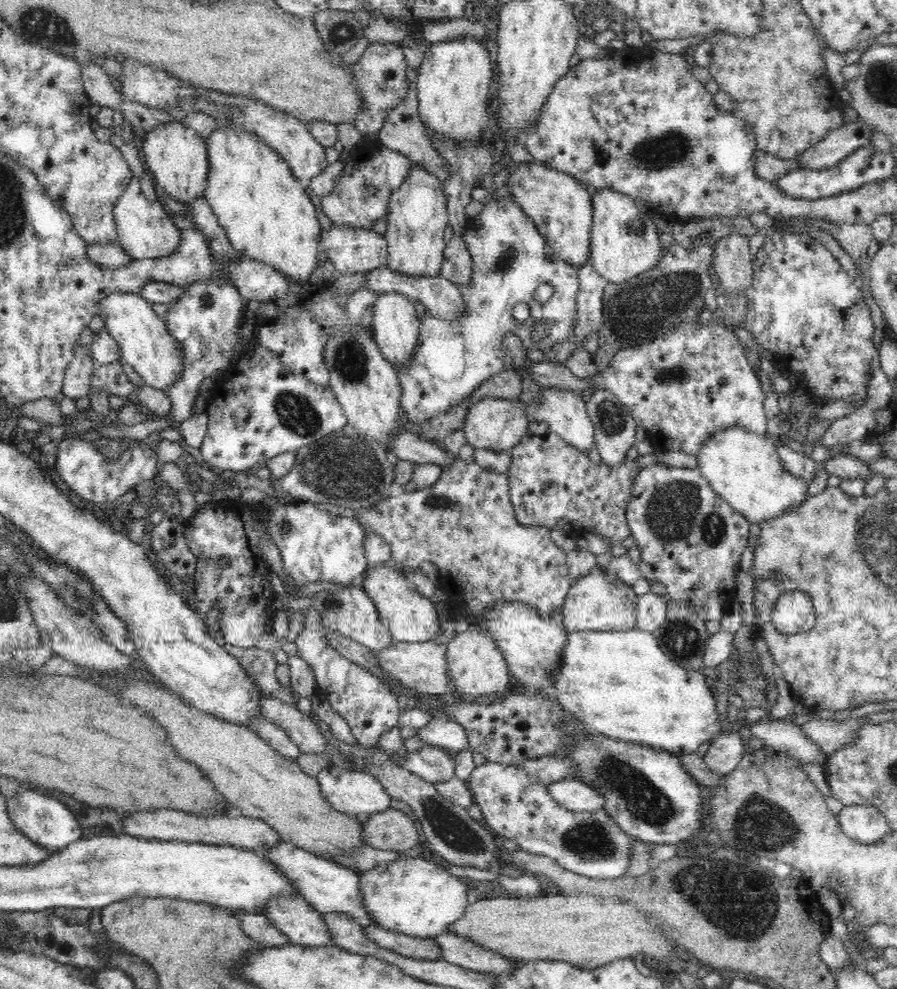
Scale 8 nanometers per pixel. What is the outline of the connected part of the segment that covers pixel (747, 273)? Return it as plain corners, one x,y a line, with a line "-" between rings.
731,232
716,243
712,268
716,283
726,290
726,294
746,291
752,284
750,243
751,236
740,232

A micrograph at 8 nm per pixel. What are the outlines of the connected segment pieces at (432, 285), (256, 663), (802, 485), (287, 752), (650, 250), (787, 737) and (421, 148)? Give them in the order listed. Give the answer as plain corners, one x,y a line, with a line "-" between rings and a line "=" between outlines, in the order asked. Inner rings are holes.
387,266
376,268
364,272
365,283
364,286
376,289
380,294
404,295
410,301
416,300
422,306
426,307
426,312
438,320
446,320
452,322
454,320
464,319
468,316
468,306
466,300
463,298
460,288
451,280
444,278
441,274
438,276
428,276
428,278
421,278
421,276
404,276
403,274
393,274
=
226,644
224,648
239,660
245,670
251,674
255,684
259,684
267,697
295,706
297,701
300,702
300,698
297,698
290,688
285,688
278,682
274,653
266,652
258,647
242,649
=
743,428
724,430
718,432
702,448
702,452
696,456
698,469
704,478
707,478
712,488
734,509
743,514
752,524
762,523
766,520
776,519
778,516
788,514
796,508
800,508
808,496
808,481
804,477
796,476
786,471
777,455
774,444
769,435
754,435
=
257,719
250,723
248,728
258,733
258,736
266,740
276,752
292,761
296,761
296,758
302,754
299,746
288,736
288,733
270,720
=
598,190
593,196
593,202
595,220
589,262
604,280
617,285
624,284
632,278
638,278
654,270
662,262
664,249
658,234
657,222
646,212
638,209
630,196
=
788,720
757,721
750,728
750,737
760,740
766,747
784,751
792,758
798,758
802,764
818,764
818,758
824,754
822,747
808,738
808,733
=
415,80
409,82
405,100
387,114
387,118
383,122
380,131
378,131
378,138
375,141
404,154
412,163
416,162
416,165
420,165
426,173
440,180
440,183
444,186
451,178
451,170
449,170
447,161
438,153
438,149
432,145
428,129
426,129
424,121
419,115
417,93

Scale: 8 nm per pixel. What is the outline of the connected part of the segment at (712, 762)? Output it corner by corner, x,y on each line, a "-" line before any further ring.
735,731
728,735
720,735
709,744
703,758
713,772
726,776
742,762
748,750
744,734
747,735
744,731

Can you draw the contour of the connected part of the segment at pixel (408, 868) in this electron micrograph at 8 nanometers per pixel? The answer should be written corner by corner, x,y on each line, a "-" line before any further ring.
430,855
417,857
400,857
392,862
382,863
368,871
359,872
364,901
368,911
379,926
391,931
404,933
415,937
436,937
448,933
464,916
466,910
474,901
470,900
470,887
462,877
452,876
446,868
442,868
441,861

